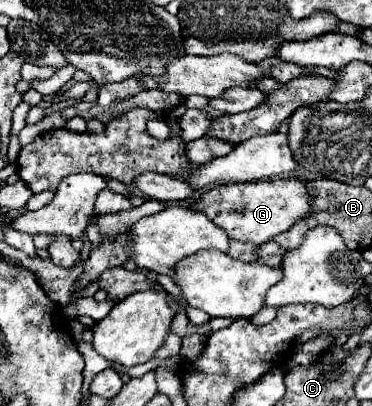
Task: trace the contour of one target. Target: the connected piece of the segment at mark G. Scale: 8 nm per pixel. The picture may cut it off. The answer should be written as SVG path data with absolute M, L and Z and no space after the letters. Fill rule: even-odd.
M269 179L249 183L225 183L205 191L193 209L205 213L217 227L227 231L231 239L253 241L257 245L271 241L279 233L289 231L297 221L313 211L313 197L309 195L307 181L301 179Z

